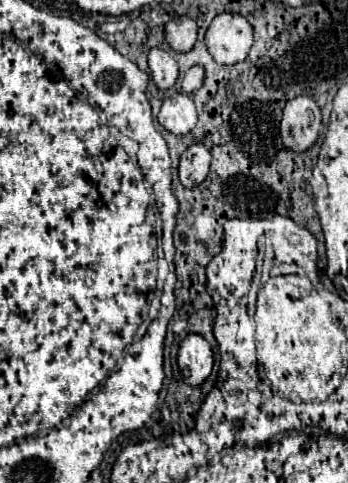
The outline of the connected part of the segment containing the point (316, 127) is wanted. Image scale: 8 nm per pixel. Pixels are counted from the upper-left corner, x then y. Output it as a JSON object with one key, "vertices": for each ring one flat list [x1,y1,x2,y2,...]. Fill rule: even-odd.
{"vertices":[[296,96,288,100,280,122,282,144,296,152,308,150,320,134,320,122,320,108,310,96]]}

